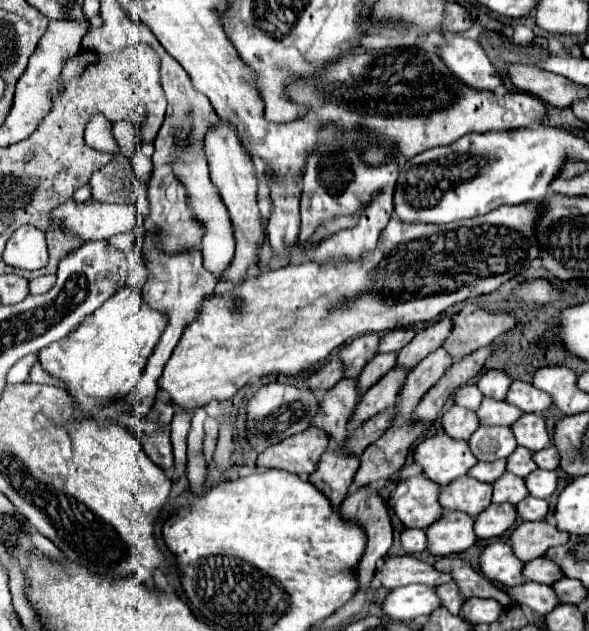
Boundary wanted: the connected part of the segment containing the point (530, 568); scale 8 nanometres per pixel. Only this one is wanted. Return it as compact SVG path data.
M536 558L534 562L526 562L524 574L526 574L526 580L548 584L548 586L554 584L558 578L562 578L560 568L554 562L548 562L546 558Z

